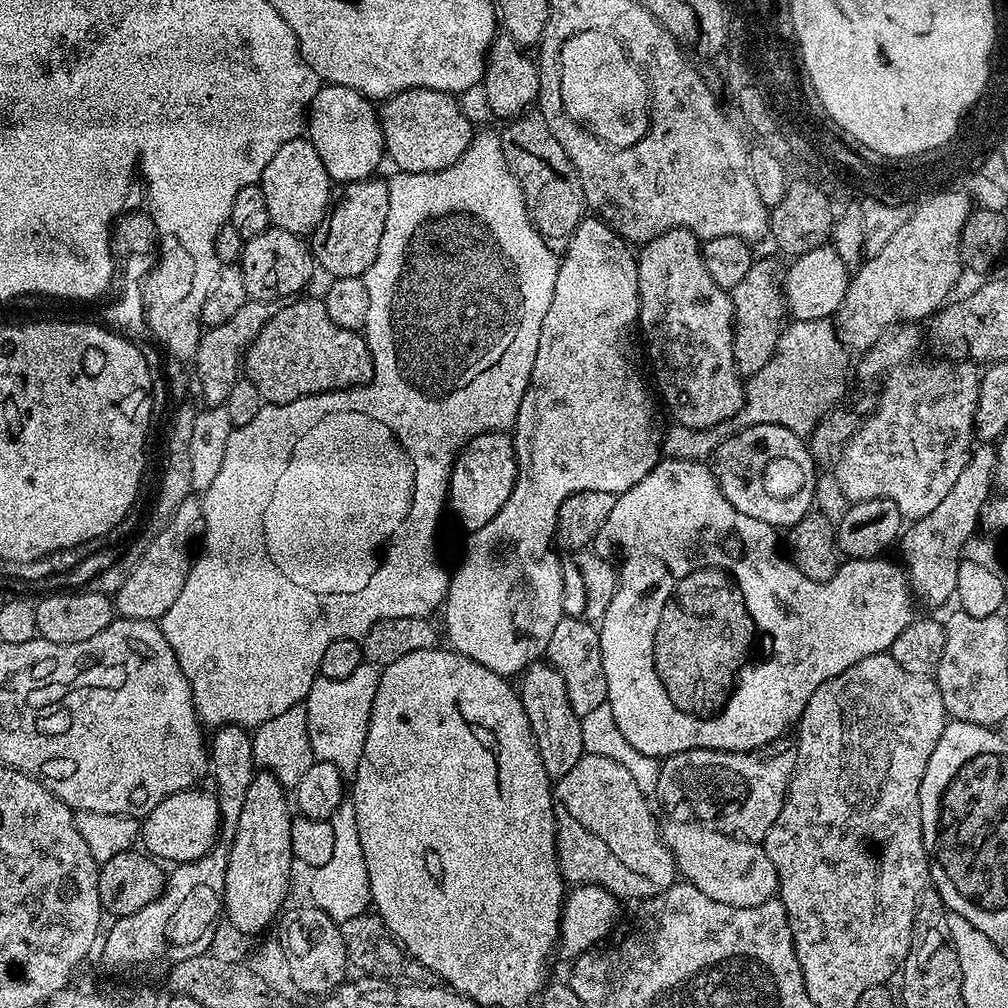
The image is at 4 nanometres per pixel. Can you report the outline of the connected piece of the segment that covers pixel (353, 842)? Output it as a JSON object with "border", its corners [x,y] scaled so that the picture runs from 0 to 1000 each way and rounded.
{"border":[[[342,796],[330,808],[328,819],[331,823],[331,847],[323,859],[309,862],[306,873],[306,889],[309,900],[321,904],[326,911],[338,917],[347,911],[355,911],[366,904],[369,896],[367,871],[363,867],[363,851],[359,851],[359,835],[355,835],[355,819],[348,797]]]}

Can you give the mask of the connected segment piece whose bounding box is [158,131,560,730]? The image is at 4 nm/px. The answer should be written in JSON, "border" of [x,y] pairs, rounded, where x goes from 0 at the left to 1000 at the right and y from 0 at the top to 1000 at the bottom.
{"border":[[[473,130],[456,160],[438,171],[411,173],[393,169],[390,172],[384,176],[387,209],[383,212],[379,240],[375,240],[375,256],[371,256],[367,268],[359,275],[363,292],[367,292],[367,308],[359,332],[371,359],[369,378],[356,385],[302,393],[287,401],[263,401],[244,423],[230,426],[216,471],[200,489],[202,531],[188,569],[185,569],[185,581],[181,581],[181,589],[177,589],[173,601],[169,601],[157,617],[181,661],[181,669],[185,669],[188,677],[194,707],[203,719],[236,718],[253,724],[293,698],[301,699],[308,681],[317,670],[319,649],[327,637],[357,635],[371,617],[383,613],[428,612],[428,607],[432,603],[434,606],[444,592],[446,567],[437,561],[433,527],[437,524],[437,511],[442,508],[448,460],[456,445],[474,431],[507,426],[514,415],[514,403],[518,403],[518,391],[522,391],[530,355],[534,355],[538,318],[542,308],[546,308],[546,296],[550,296],[550,280],[556,264],[553,251],[538,240],[528,223],[516,183],[502,165],[495,134],[491,130]]]}

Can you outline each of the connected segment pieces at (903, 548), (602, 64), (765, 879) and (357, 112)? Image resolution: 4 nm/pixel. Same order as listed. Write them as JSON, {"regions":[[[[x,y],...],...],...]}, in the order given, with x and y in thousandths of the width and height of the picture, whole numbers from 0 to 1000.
{"regions":[[[[976,438],[965,447],[964,453],[958,458],[954,470],[946,477],[942,490],[935,494],[928,506],[923,506],[914,516],[904,517],[896,525],[891,537],[891,545],[897,551],[901,578],[905,590],[923,602],[943,596],[948,590],[950,581],[950,562],[957,551],[956,540],[971,523],[976,502],[986,488],[986,462],[988,461],[988,440]]],[[[577,31],[567,35],[556,52],[556,96],[563,115],[594,136],[596,142],[612,147],[624,147],[643,131],[645,96],[643,81],[634,66],[624,58],[615,40],[599,31]]],[[[682,813],[667,813],[657,821],[659,838],[669,851],[672,866],[682,876],[692,879],[692,883],[696,883],[696,887],[700,887],[700,891],[708,891],[708,895],[720,895],[720,899],[743,901],[744,899],[752,899],[771,888],[772,874],[768,855],[764,855],[757,839],[745,833],[735,833],[732,829],[721,829],[710,821],[699,819],[689,813]]],[[[321,83],[312,93],[304,111],[304,135],[312,149],[315,149],[323,173],[334,184],[372,176],[377,158],[380,160],[383,155],[377,117],[370,100],[343,85]]]]}

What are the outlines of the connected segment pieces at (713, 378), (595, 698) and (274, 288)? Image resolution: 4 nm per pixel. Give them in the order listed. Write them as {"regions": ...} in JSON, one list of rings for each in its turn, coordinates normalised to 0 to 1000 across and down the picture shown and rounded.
{"regions":[[[[670,226],[669,228],[665,228],[664,230],[659,230],[655,234],[651,234],[647,237],[644,242],[638,243],[634,247],[633,250],[633,257],[631,259],[631,263],[633,264],[633,288],[635,289],[635,316],[633,318],[633,329],[639,332],[639,341],[643,344],[643,353],[647,356],[647,361],[649,364],[652,365],[651,369],[651,381],[650,384],[653,386],[653,393],[654,396],[657,398],[659,396],[659,401],[661,404],[667,408],[667,417],[670,418],[672,421],[676,421],[677,423],[681,423],[682,425],[688,425],[688,426],[695,426],[695,425],[714,425],[718,423],[718,420],[723,417],[723,419],[729,418],[730,412],[734,410],[734,404],[738,401],[738,387],[740,384],[739,378],[736,376],[734,368],[730,366],[730,360],[728,359],[728,347],[726,344],[728,343],[728,327],[726,326],[726,296],[725,293],[718,287],[716,284],[712,284],[706,276],[704,276],[704,272],[700,272],[700,260],[698,259],[698,251],[696,249],[696,242],[695,239],[691,238],[690,234],[688,230],[683,230],[680,226]]],[[[560,611],[550,621],[550,630],[542,648],[543,658],[558,669],[562,685],[565,688],[565,700],[573,711],[585,708],[592,700],[603,697],[601,665],[597,661],[595,648],[595,625],[590,618],[574,615],[568,611]]],[[[267,224],[263,230],[256,232],[256,236],[242,239],[236,265],[240,268],[240,276],[244,276],[244,292],[247,298],[282,300],[301,291],[298,289],[309,280],[310,269],[313,271],[315,263],[310,257],[310,248],[303,235]]]]}

